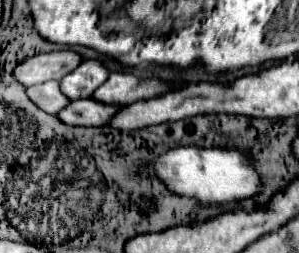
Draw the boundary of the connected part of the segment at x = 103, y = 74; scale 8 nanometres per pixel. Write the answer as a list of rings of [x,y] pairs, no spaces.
[[[99,59],[83,61],[75,71],[61,79],[61,91],[69,99],[85,99],[91,97],[93,91],[103,85],[109,77],[109,69]]]

